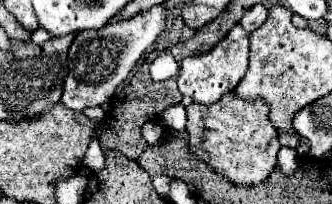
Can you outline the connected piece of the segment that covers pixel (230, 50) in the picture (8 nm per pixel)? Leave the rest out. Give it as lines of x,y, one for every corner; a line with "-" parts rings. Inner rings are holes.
236,24
228,32
228,36
224,40
220,40
216,44
216,48
212,48
212,52
192,56
192,58
184,58
180,62
178,90
184,96
190,96
194,102
200,102
200,104
212,104
212,102
220,100
220,96
226,94
228,90
234,90
238,86
238,82
242,80
242,76
246,74
246,68
248,68
248,52
250,52
248,36
250,34
242,28
242,24

